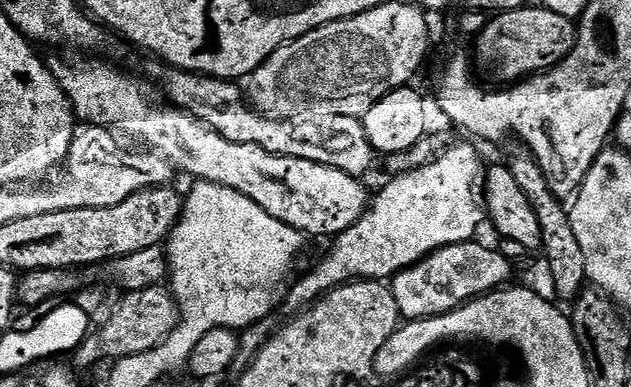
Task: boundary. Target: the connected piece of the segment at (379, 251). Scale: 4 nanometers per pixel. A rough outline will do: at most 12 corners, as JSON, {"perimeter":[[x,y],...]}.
{"perimeter":[[467,143],[392,177],[329,255],[292,283],[301,312],[391,280],[487,218]]}

